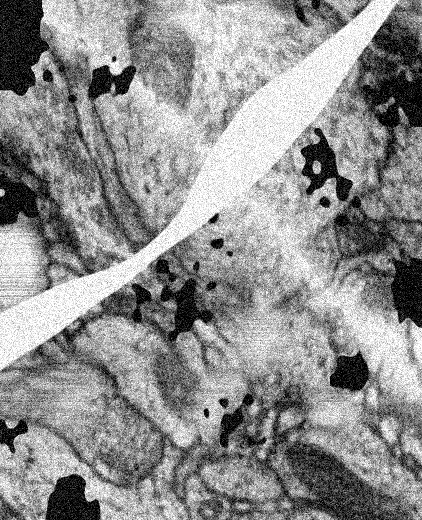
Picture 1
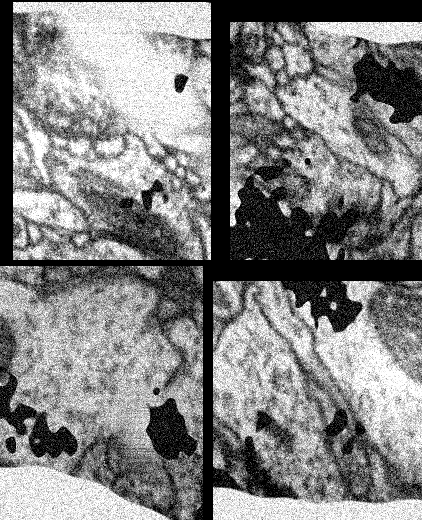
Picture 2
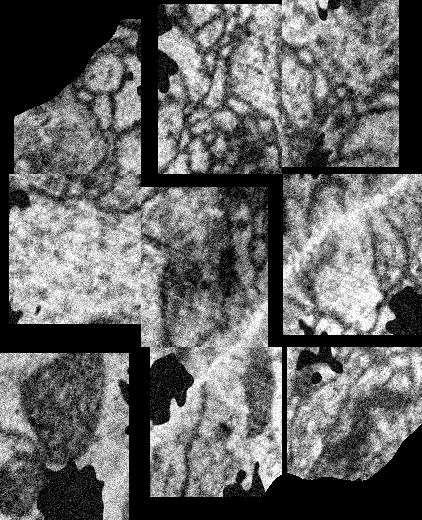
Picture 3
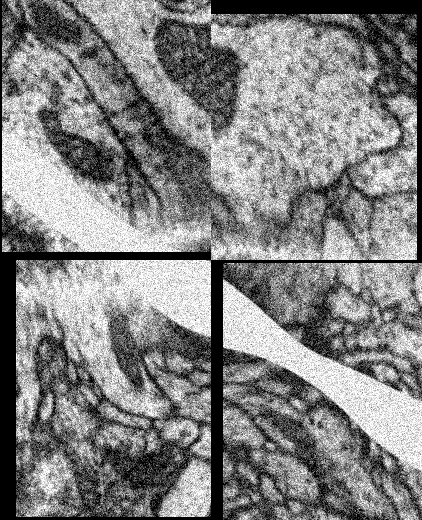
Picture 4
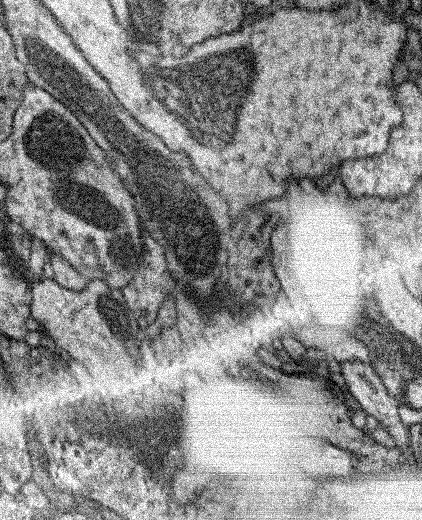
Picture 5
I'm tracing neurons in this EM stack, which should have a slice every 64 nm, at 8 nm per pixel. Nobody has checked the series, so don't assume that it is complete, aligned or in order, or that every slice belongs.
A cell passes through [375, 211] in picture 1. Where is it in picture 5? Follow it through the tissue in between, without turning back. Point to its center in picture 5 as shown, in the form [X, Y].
[413, 149]

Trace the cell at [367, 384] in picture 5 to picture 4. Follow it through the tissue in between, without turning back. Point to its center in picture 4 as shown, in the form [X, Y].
[393, 488]

